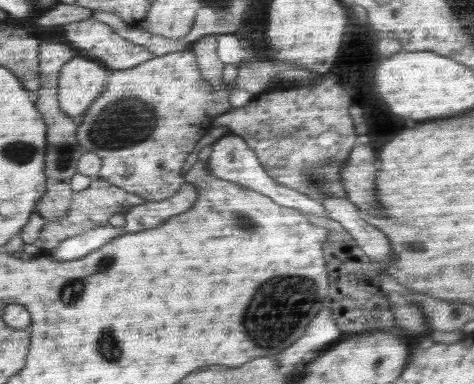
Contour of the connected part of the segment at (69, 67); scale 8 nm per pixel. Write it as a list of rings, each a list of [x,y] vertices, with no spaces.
[[[83,54],[69,59],[60,68],[58,103],[68,117],[82,116],[101,95],[112,71]]]

